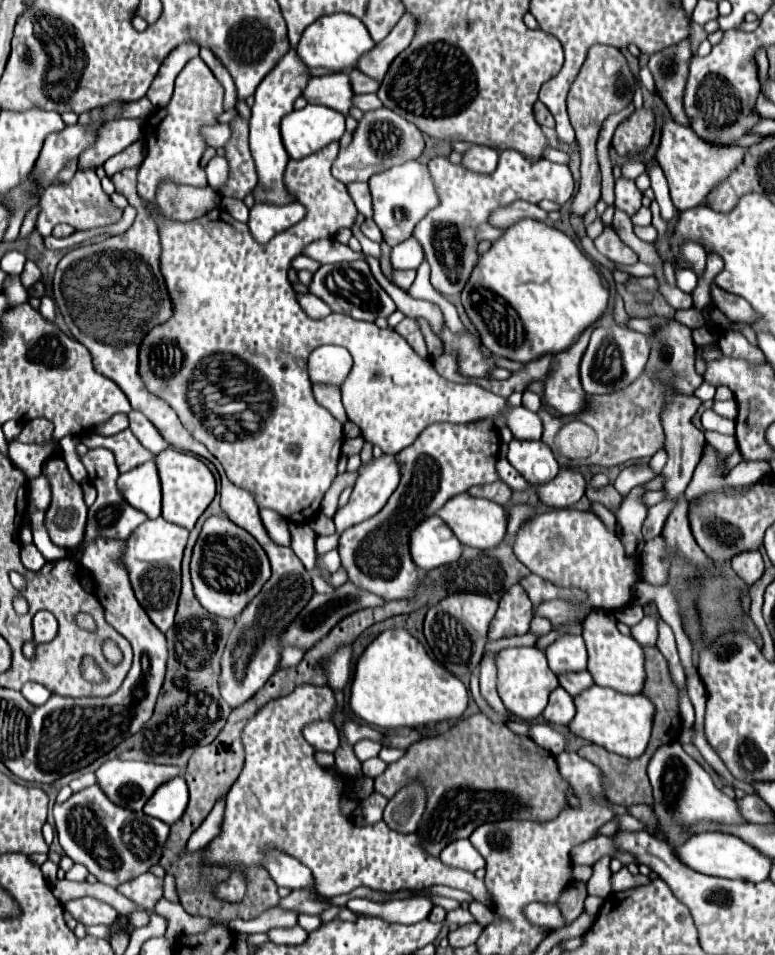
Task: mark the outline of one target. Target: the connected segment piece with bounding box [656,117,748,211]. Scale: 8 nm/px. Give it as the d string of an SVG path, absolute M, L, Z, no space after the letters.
M672 117L664 119L660 145L656 149L656 161L660 163L668 179L672 203L676 205L676 209L686 211L700 205L708 197L708 193L744 161L746 151L746 147L712 147L710 143L696 139L696 133L692 129L680 125Z

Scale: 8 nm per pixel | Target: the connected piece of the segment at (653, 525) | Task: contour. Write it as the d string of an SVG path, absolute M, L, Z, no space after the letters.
M662 501L654 507L650 507L648 511L648 517L644 521L644 527L642 527L642 533L644 533L644 539L654 539L656 535L662 533L662 527L666 523L666 517L670 515L670 511L674 509L676 501Z

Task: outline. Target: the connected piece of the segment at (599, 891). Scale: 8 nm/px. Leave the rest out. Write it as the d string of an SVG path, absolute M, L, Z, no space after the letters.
M604 855L596 865L594 865L594 875L590 877L588 885L588 895L598 895L602 899L606 899L612 893L611 887L611 871L609 868L612 857Z

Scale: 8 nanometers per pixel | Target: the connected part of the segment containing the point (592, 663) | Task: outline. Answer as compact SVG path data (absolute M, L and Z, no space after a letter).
M596 611L596 615L590 615L584 621L582 637L588 647L588 671L594 677L594 683L600 687L610 687L620 693L640 693L646 681L644 649L632 637L622 635L616 623L616 617L608 611Z

